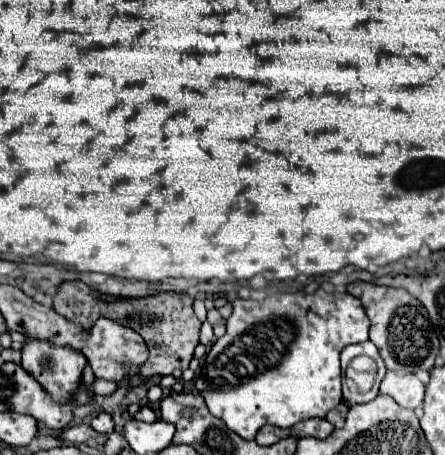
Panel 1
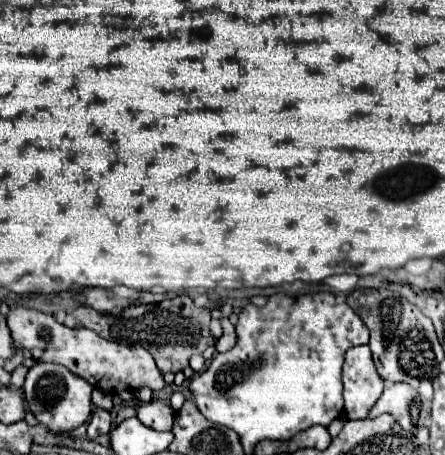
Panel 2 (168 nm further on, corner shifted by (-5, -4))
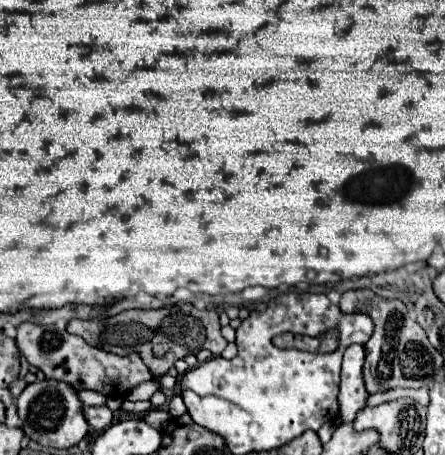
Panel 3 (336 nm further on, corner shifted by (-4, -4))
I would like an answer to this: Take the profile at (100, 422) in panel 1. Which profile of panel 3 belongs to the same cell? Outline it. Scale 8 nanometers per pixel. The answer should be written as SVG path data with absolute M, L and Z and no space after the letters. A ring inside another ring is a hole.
M85 406L83 414L85 414L85 420L89 422L89 426L95 430L105 430L113 420L113 414L107 406Z

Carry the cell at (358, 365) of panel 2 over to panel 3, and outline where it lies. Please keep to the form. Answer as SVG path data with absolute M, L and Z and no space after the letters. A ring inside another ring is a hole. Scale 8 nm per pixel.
M353 344L345 350L341 368L341 392L339 392L339 416L341 422L353 422L355 414L367 406L369 394L363 386L363 362L365 348Z

